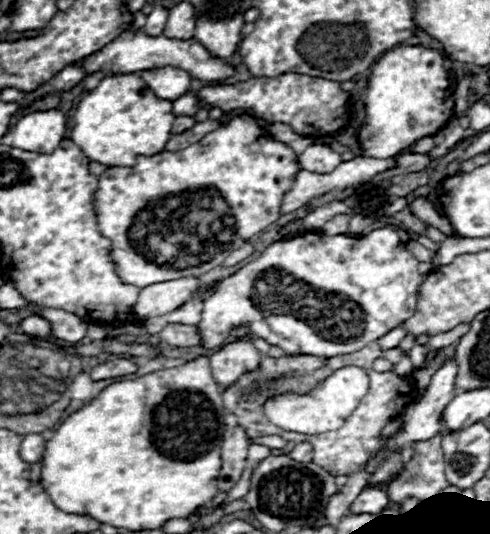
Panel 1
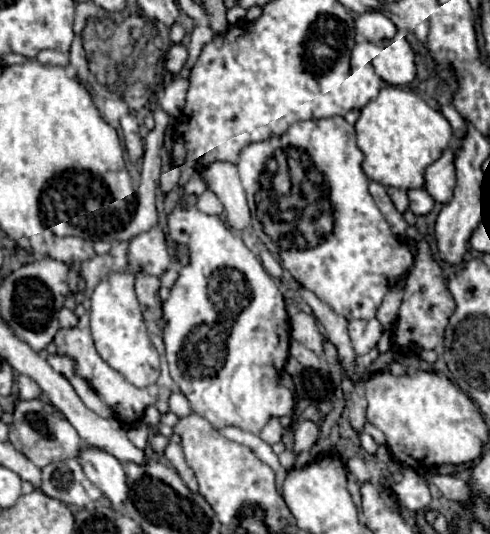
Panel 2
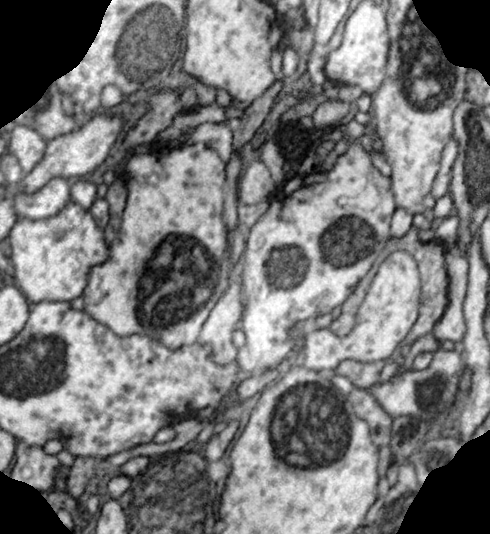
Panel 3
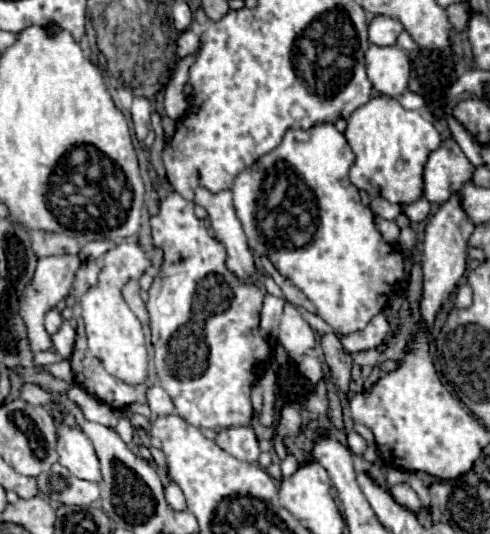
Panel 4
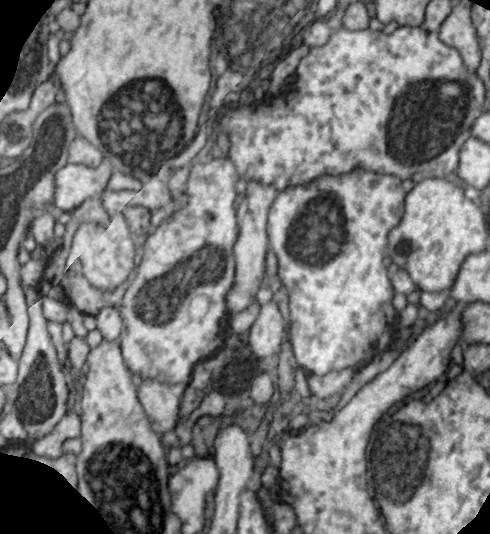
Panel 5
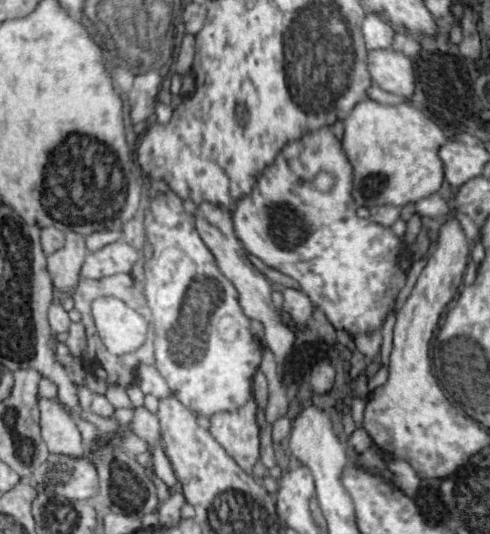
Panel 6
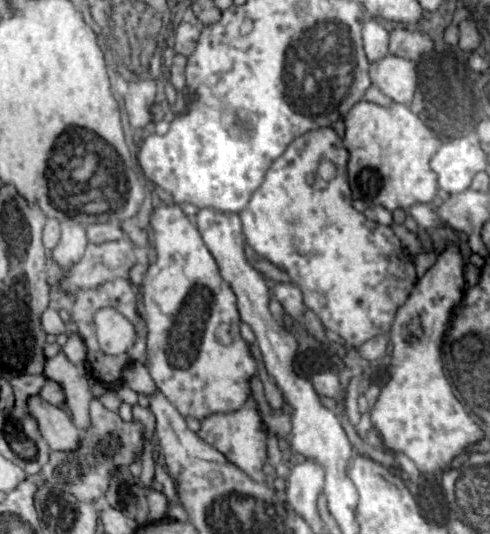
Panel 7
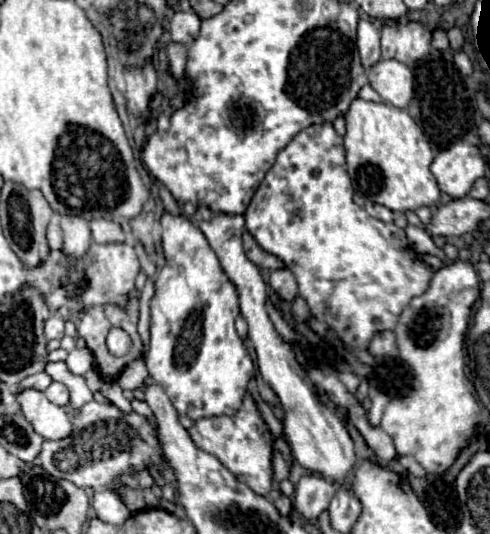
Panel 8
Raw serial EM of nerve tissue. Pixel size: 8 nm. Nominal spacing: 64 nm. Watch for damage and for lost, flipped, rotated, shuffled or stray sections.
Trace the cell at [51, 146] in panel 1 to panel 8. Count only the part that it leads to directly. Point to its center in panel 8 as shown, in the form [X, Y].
[394, 81]

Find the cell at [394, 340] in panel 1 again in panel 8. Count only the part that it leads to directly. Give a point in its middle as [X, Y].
[132, 378]

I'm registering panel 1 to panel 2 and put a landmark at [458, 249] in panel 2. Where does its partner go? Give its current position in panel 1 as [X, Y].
[234, 64]

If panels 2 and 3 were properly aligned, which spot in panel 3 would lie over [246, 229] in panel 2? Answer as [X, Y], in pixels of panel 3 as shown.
[229, 296]

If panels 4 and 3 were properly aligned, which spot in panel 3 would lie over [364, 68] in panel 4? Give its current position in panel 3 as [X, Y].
[21, 327]

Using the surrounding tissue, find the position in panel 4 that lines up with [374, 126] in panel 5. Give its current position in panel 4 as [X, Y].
[283, 91]

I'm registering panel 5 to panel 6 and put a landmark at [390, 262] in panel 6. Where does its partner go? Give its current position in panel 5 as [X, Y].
[379, 327]

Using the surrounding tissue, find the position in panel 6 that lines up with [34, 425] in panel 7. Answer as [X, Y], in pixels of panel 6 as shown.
[31, 421]

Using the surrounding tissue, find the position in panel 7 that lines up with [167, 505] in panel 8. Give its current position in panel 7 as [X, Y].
[171, 510]

